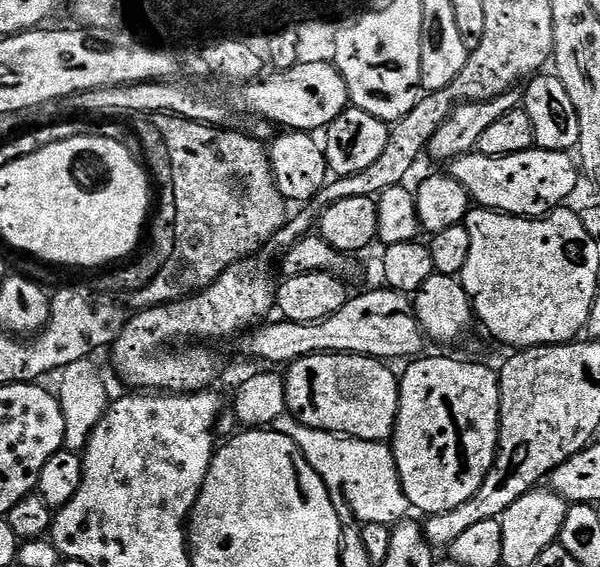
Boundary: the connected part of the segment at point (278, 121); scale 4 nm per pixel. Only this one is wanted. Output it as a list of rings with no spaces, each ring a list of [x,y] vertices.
[[[327,60],[298,63],[292,69],[273,71],[263,78],[245,83],[240,88],[240,100],[253,112],[253,117],[271,120],[281,129],[316,134],[327,129],[350,107],[348,84]]]

